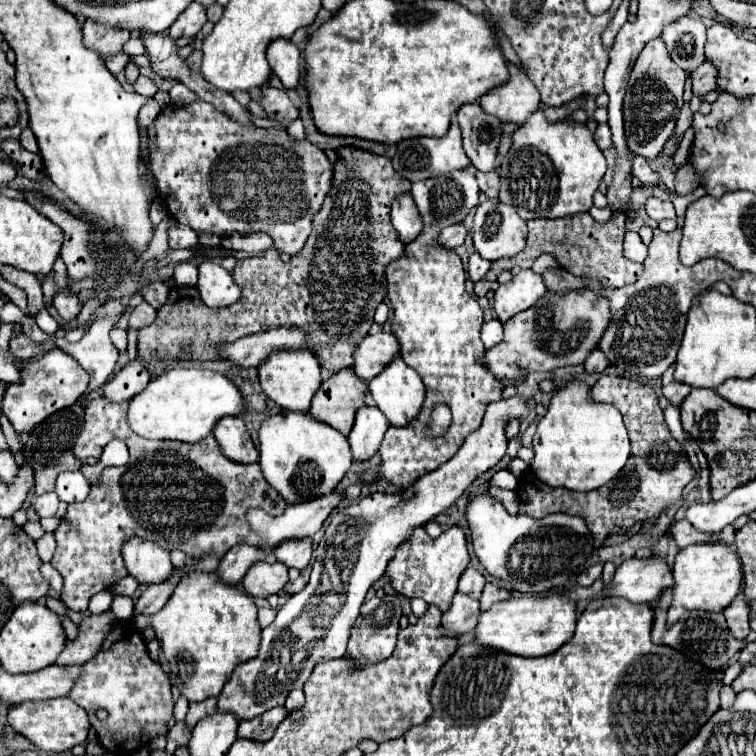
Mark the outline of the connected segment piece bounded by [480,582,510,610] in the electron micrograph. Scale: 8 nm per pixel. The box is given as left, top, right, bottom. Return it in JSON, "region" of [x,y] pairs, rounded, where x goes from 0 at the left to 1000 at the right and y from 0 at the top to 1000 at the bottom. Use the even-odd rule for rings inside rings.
{"region":[[[646,770],[646,772],[640,775],[638,791],[635,791],[635,802],[638,802],[638,807],[646,807],[653,796],[672,794],[672,791],[675,791],[675,783],[672,783],[672,780],[661,778],[661,775],[659,775],[659,772],[653,772],[653,770]]]}

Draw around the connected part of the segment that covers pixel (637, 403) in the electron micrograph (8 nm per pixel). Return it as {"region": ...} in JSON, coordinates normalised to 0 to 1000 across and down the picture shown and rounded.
{"region":[[[799,495],[783,511],[783,524],[788,532],[812,534],[825,550],[836,595],[828,616],[820,622],[820,630],[815,630],[791,648],[757,651],[749,646],[730,646],[725,640],[720,643],[720,638],[709,635],[709,627],[701,619],[693,632],[685,632],[685,680],[696,680],[704,685],[720,685],[733,677],[767,683],[775,690],[788,725],[794,725],[807,706],[815,706],[820,701],[828,704],[841,690],[868,688],[889,664],[902,659],[905,643],[918,632],[921,624],[913,616],[913,608],[905,601],[902,590],[889,579],[878,558],[876,540],[870,537],[870,526],[860,511],[825,497]]]}

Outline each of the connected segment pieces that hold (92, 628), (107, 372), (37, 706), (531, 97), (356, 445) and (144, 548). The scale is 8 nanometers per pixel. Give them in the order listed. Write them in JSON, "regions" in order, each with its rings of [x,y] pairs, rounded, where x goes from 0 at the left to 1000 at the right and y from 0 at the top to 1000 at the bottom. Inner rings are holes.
{"regions":[[[[135,810],[130,815],[116,815],[103,828],[103,844],[98,849],[87,849],[85,862],[77,868],[77,881],[101,881],[111,878],[111,873],[119,873],[138,847],[138,836],[148,831],[153,823],[153,815],[148,810]]],[[[161,413],[140,423],[127,423],[122,434],[103,452],[90,452],[87,447],[74,450],[74,460],[79,460],[82,466],[90,466],[119,495],[116,519],[135,513],[151,492],[156,466],[143,439],[160,417]]],[[[69,923],[69,926],[53,926],[53,929],[19,931],[11,939],[11,958],[58,995],[95,992],[101,984],[114,981],[114,974],[119,966],[116,944],[111,942],[111,937],[101,934],[93,923]]],[[[672,82],[672,93],[672,108],[661,116],[651,116],[651,122],[643,122],[632,135],[646,151],[661,156],[664,161],[683,161],[690,167],[696,153],[712,146],[714,127],[709,114],[683,85]]],[[[481,537],[471,545],[471,558],[466,571],[460,574],[463,593],[466,593],[466,608],[468,611],[484,611],[497,598],[508,579],[508,571],[513,569],[513,556],[500,540]]],[[[172,712],[161,722],[161,738],[169,759],[188,772],[214,770],[228,757],[225,730],[198,714]]]]}

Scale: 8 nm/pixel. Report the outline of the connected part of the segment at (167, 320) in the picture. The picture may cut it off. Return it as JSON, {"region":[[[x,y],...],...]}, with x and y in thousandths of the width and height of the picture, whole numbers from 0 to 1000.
{"region":[[[450,196],[447,214],[442,217],[442,243],[434,254],[423,280],[415,286],[413,310],[394,339],[376,349],[362,328],[354,328],[347,339],[325,341],[312,347],[307,354],[307,368],[320,381],[320,392],[312,402],[302,407],[275,407],[265,394],[254,394],[257,381],[230,378],[222,399],[209,410],[206,423],[185,434],[183,439],[183,468],[196,476],[201,497],[214,495],[225,479],[238,476],[241,463],[259,463],[259,476],[278,476],[278,455],[283,452],[312,452],[328,442],[341,442],[362,437],[370,431],[394,431],[413,444],[413,466],[421,471],[423,484],[434,492],[447,492],[466,481],[466,466],[471,455],[481,450],[489,431],[495,429],[495,410],[511,394],[511,365],[508,354],[519,341],[532,339],[534,323],[524,312],[516,294],[516,272],[529,254],[540,254],[542,241],[534,238],[511,206],[497,206],[474,196]]]}

